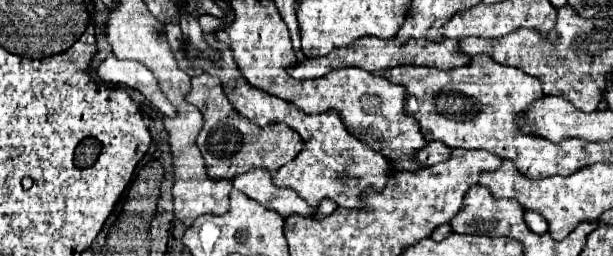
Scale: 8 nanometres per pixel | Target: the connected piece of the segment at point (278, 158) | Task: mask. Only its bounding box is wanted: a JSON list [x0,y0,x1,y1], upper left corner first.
[186,74,304,180]

